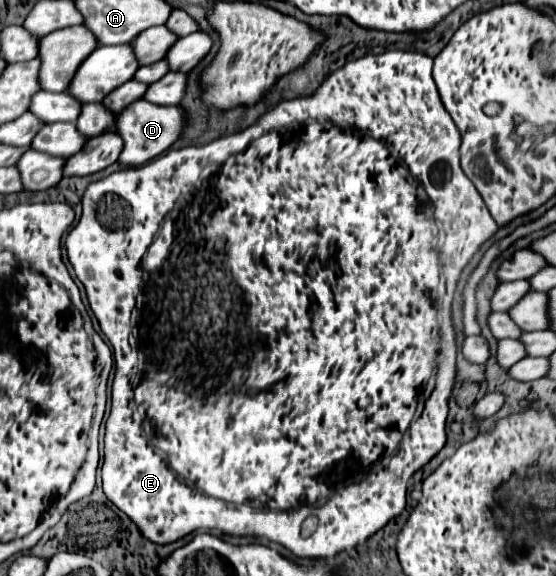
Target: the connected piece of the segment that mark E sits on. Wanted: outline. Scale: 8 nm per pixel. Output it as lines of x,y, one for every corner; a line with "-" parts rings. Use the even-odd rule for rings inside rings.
395,50
395,52
383,52
383,54
379,54
379,56
365,56
365,58
361,58
361,60
353,60
353,62
351,62
351,64
345,64
345,66
343,66
343,68
339,68
339,72
337,72
337,70
335,70
335,72
333,72
333,74
331,74
331,76
329,76
329,78
327,78
327,80
325,80
325,82
323,82
323,86
321,86
321,90
319,90
319,92
315,92
315,94
313,94
313,96
307,96
307,98
295,98
295,100
287,100
287,102
281,102
281,104
279,104
279,106
277,106
277,108
275,108
275,110
271,110
271,112
269,112
269,114
265,114
265,116
263,116
263,118
261,118
261,120
257,120
257,124
253,124
253,126
251,126
251,128
247,128
247,130
243,130
243,132
239,132
239,134
235,134
235,136
227,136
227,138
219,138
219,139
216,139
216,140
214,140
214,141
213,141
213,142
211,142
211,143
209,143
209,144
207,144
207,146
201,146
201,148
195,148
195,146
189,146
189,148
181,148
181,150
169,150
169,152
165,152
165,154
163,154
163,156
157,156
157,158
153,158
153,160
149,160
149,162
147,162
147,164
143,164
143,166
135,166
135,168
127,168
127,170
119,170
119,172
113,172
113,174
111,174
111,176
107,176
107,178
103,178
103,180
99,180
99,182
93,182
93,184
91,184
91,186
89,186
89,188
87,188
87,190
85,190
85,196
83,196
83,200
81,200
81,202
83,202
83,216
81,216
81,220
79,220
79,222
77,222
77,226
75,226
75,228
73,228
73,230
71,230
71,232
69,232
69,236
67,236
67,240
65,240
65,246
67,246
67,256
69,256
69,262
71,262
71,266
73,266
73,270
75,270
75,274
77,274
77,278
79,278
79,280
81,280
81,282
83,282
83,286
85,286
85,292
87,292
87,298
89,298
89,306
91,306
91,310
93,310
93,314
95,314
95,316
97,316
97,320
99,320
99,326
101,326
101,330
103,330
103,334
105,334
105,336
107,336
107,338
109,338
109,342
111,342
111,346
113,346
113,356
115,356
115,380
113,380
113,386
111,386
111,414
109,414
109,418
107,418
107,430
105,430
105,464
103,464
103,468
101,468
101,470
103,470
103,492
105,492
105,496
107,496
107,498
109,498
109,500
111,500
111,502
113,502
113,504
115,504
115,506
117,506
117,508
119,508
119,510
123,510
123,512
125,512
125,514
127,514
127,516
129,516
129,518
131,518
131,520
133,520
133,522
135,522
135,524
137,524
137,526
139,526
139,530
141,530
141,534
143,534
143,536
145,536
145,538
149,538
149,540
153,540
153,542
157,542
157,544
167,544
167,542
173,542
173,540
177,540
177,538
183,538
183,536
185,536
185,534
191,534
191,532
195,532
195,530
221,530
221,532
227,532
227,534
237,534
237,536
241,536
241,534
253,534
253,536
267,536
267,538
269,538
269,540
275,540
275,542
281,542
281,544
283,544
283,546
285,546
285,548
287,548
287,550
291,550
291,552
293,552
293,554
295,554
295,556
299,556
299,558
327,558
327,556
335,556
335,554
337,554
337,552
341,552
341,550
347,550
347,548
351,548
351,546
355,546
355,544
357,544
357,542
363,542
363,540
367,540
367,538
369,538
369,536
371,536
371,534
375,534
375,532
377,532
377,530
379,530
379,528
383,528
383,526
385,526
385,524
387,524
387,522
389,522
389,520
391,520
391,518
393,518
393,516
397,516
397,514
401,514
401,512
403,512
403,508
405,508
405,494
407,494
407,482
409,482
409,478
411,478
411,476
413,476
413,472
415,472
415,470
419,470
419,468
421,468
421,466
423,466
423,464
427,464
427,462
429,462
429,460
431,460
431,458
433,458
433,454
435,454
435,452
439,452
439,450
441,450
441,446
443,446
443,444
445,444
445,418
447,418
447,400
449,400
449,396
451,396
451,388
453,388
453,376
455,376
455,354
458,354
458,352
459,352
459,348
458,348
458,347
457,347
457,344
456,344
456,332
455,332
455,329
454,329
454,323
453,323
453,319
452,319
452,316
451,316
451,314
452,314
452,313
451,313
451,306
452,306
452,301
453,301
453,297
454,297
454,294
455,294
455,292
456,292
456,288
457,288
457,278
459,278
459,274
461,274
461,270
463,270
463,266
465,266
465,264
467,264
467,262
469,262
469,260
471,260
471,256
473,256
473,254
475,254
475,252
477,252
477,248
479,248
479,246
481,246
481,244
483,244
483,242
485,242
485,240
487,240
487,238
489,238
489,236
491,236
491,234
493,234
493,232
495,232
495,230
497,230
497,224
495,224
495,220
493,220
493,218
491,218
491,214
489,214
489,210
487,210
487,206
485,206
485,202
483,202
483,198
481,198
481,194
479,194
479,192
477,192
477,188
475,188
475,186
473,186
473,184
471,184
471,182
469,182
469,178
467,178
467,176
465,176
465,174
464,174
464,172
463,172
463,170
462,170
462,168
461,168
461,165
460,165
460,153
459,153
459,147
460,147
460,146
461,146
461,134
459,134
459,130
457,130
457,126
455,126
455,122
453,122
453,118
451,118
451,116
449,116
449,114
447,114
447,110
445,110
445,106
443,106
443,102
441,102
441,98
439,98
439,92
437,92
437,86
435,86
435,82
433,82
433,76
431,76
431,68
433,68
433,58
429,58
429,56
427,56
427,54
421,54
421,52
403,52
403,50
-
441,164
448,164
448,165
449,165
449,166
450,166
450,168
451,168
451,172
452,172
452,175
451,175
451,176
445,176
445,172
441,172
-
435,220
437,220
437,222
441,222
441,226
443,226
443,230
445,230
445,244
443,244
443,248
441,248
441,252
439,252
439,246
437,246
437,224
435,224
-
439,260
441,260
441,274
443,274
443,280
445,280
445,290
443,290
443,296
441,296
441,298
439,298
439,299
437,299
437,300
435,300
435,301
434,301
434,306
433,306
433,302
431,302
431,298
429,298
429,290
431,290
431,288
435,288
435,286
439,286
-
139,266
141,266
141,278
143,278
143,302
141,302
141,304
137,304
137,308
135,308
135,296
137,296
137,292
139,292
139,286
141,286
141,278
139,278
-
433,362
435,362
435,378
433,378
433,380
435,380
435,388
433,388
433,390
431,390
431,396
429,396
429,398
427,398
427,404
425,404
425,408
423,408
423,414
421,414
421,416
419,416
419,420
415,420
415,426
413,426
413,434
409,434
409,432
407,432
407,430
409,430
409,426
411,426
411,422
413,422
413,410
415,410
415,404
417,404
417,400
415,400
415,394
417,394
417,388
419,388
419,384
425,384
425,382
427,382
427,380
429,380
429,376
431,376
431,374
433,374
-
171,366
173,366
173,390
179,390
179,398
175,398
175,402
171,402
-
131,378
135,378
135,398
131,398
131,390
133,390
133,382
131,382
-
217,390
225,390
225,394
227,394
227,396
225,396
225,394
223,394
223,396
221,396
221,394
219,394
219,392
217,392
-
155,450
157,450
157,452
159,452
159,454
161,454
161,452
165,452
165,454
167,454
167,458
169,458
169,464
167,464
167,462
165,462
165,460
163,460
163,458
159,458
159,454
155,454
-
175,470
177,470
177,472
181,472
181,474
183,474
183,476
185,476
185,474
187,474
187,478
189,478
189,480
191,480
191,482
193,482
193,486
195,486
195,488
193,488
193,486
189,486
189,482
187,482
187,480
185,480
185,478
183,478
183,476
179,476
179,474
175,474
-
349,482
351,482
351,486
347,486
347,490
343,490
343,494
333,494
333,490
337,490
337,488
341,488
341,486
343,486
343,484
349,484
-
219,498
223,498
223,500
229,500
229,502
235,502
235,504
249,504
249,501
253,501
253,500
257,500
257,506
227,506
227,502
219,502
-
299,502
323,502
323,506
315,506
315,512
317,512
317,516
319,516
319,526
317,526
317,530
315,530
315,532
313,532
313,534
311,534
311,536
309,536
309,538
303,538
303,536
301,536
301,522
303,522
303,520
305,520
305,518
307,518
307,516
309,516
309,514
311,514
311,506
297,506
297,504
299,504

